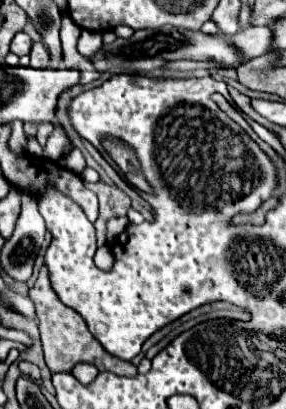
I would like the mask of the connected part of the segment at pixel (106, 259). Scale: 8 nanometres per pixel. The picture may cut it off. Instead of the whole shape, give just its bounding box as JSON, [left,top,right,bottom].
[95,246,113,270]

